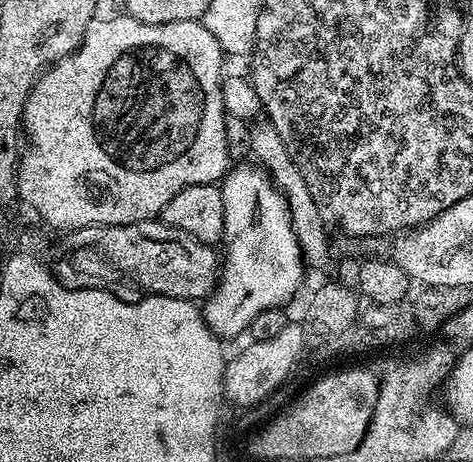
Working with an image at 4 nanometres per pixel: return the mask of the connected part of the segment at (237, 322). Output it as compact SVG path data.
M232 166L223 176L219 187L221 205L225 209L222 242L227 243L227 255L225 251L215 289L206 297L201 310L208 329L220 337L241 333L243 335L259 313L282 308L298 293L299 286L303 283L305 260L294 235L286 199L262 170L256 170L251 167Z

